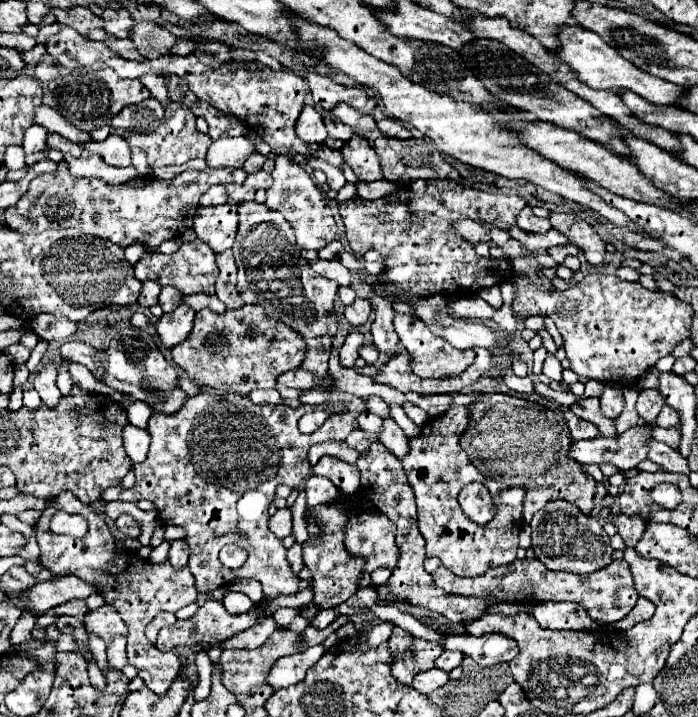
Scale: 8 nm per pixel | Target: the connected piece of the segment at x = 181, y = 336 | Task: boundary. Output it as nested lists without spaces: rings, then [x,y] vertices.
[[[186,305],[176,307],[172,313],[164,313],[156,323],[156,333],[160,337],[160,343],[166,349],[180,345],[190,335],[192,321],[194,321],[194,311]]]

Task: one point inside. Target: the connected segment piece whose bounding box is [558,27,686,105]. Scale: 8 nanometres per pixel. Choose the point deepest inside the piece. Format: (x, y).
(601, 66)

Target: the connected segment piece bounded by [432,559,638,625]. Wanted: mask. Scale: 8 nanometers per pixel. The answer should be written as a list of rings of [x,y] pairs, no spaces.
[[[516,559],[508,565],[494,567],[492,571],[480,577],[458,577],[448,569],[438,567],[432,573],[438,587],[454,595],[466,597],[482,597],[482,599],[500,599],[500,601],[524,601],[524,603],[540,603],[540,601],[576,601],[588,607],[592,619],[602,625],[616,623],[624,619],[632,607],[636,605],[638,593],[632,583],[630,567],[626,561],[614,559],[608,567],[588,573],[588,575],[568,575],[564,571],[550,571],[538,559]]]

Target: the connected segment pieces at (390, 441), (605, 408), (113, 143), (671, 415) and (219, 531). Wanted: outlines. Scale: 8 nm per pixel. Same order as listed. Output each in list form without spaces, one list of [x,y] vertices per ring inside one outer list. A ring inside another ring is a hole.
[[[384,419],[384,431],[380,433],[380,443],[386,445],[398,459],[402,459],[404,455],[408,455],[408,451],[410,451],[408,437],[396,425],[394,419]]]
[[[606,385],[602,397],[600,397],[600,403],[602,403],[602,413],[604,417],[608,419],[616,419],[622,409],[624,409],[624,397],[622,397],[622,389],[620,387],[614,387],[614,385]]]
[[[110,135],[104,143],[84,143],[84,149],[104,157],[104,161],[108,165],[114,165],[114,167],[128,167],[130,165],[130,147],[124,137]]]
[[[664,405],[662,407],[662,411],[660,411],[660,415],[656,417],[656,425],[660,425],[660,427],[676,427],[678,425],[678,415],[676,415],[676,411],[672,411],[672,407],[668,407],[668,405]]]
[[[200,393],[196,397],[190,397],[188,403],[184,403],[184,411],[178,411],[174,415],[154,413],[148,425],[148,433],[152,437],[148,459],[140,465],[134,465],[132,471],[136,473],[136,485],[130,489],[134,501],[148,499],[156,505],[160,519],[166,525],[180,525],[188,533],[186,541],[190,545],[190,559],[188,567],[196,579],[196,589],[200,593],[208,593],[216,587],[224,587],[224,583],[234,581],[238,577],[244,579],[256,579],[266,599],[276,599],[280,595],[294,595],[298,593],[300,579],[292,573],[288,559],[286,559],[286,547],[282,541],[268,529],[268,505],[274,499],[274,489],[278,483],[300,487],[304,479],[308,479],[312,467],[308,463],[308,449],[316,443],[322,443],[326,439],[346,439],[350,431],[358,429],[358,415],[366,411],[366,399],[350,395],[350,393],[332,393],[332,399],[342,399],[342,403],[348,405],[346,413],[330,415],[326,423],[314,431],[312,435],[302,435],[298,431],[298,419],[310,411],[308,407],[290,409],[288,405],[256,405],[246,395],[236,393]],[[224,543],[240,545],[248,551],[248,561],[240,569],[228,569],[220,563],[218,551],[224,547]]]

